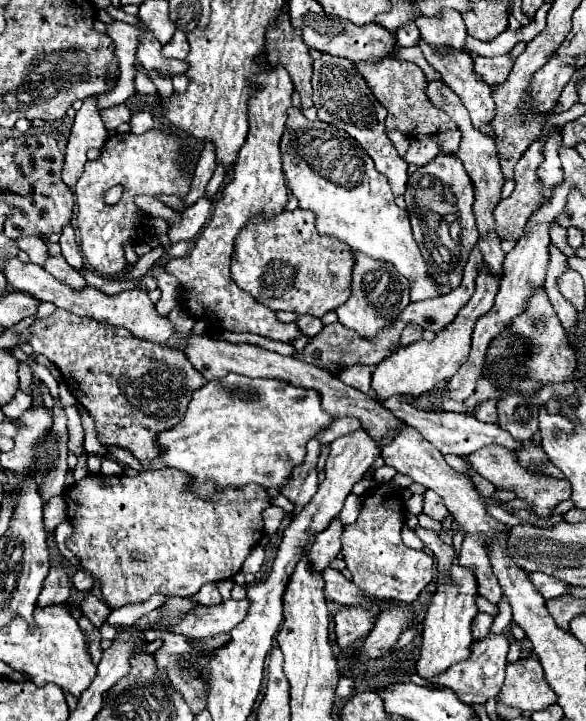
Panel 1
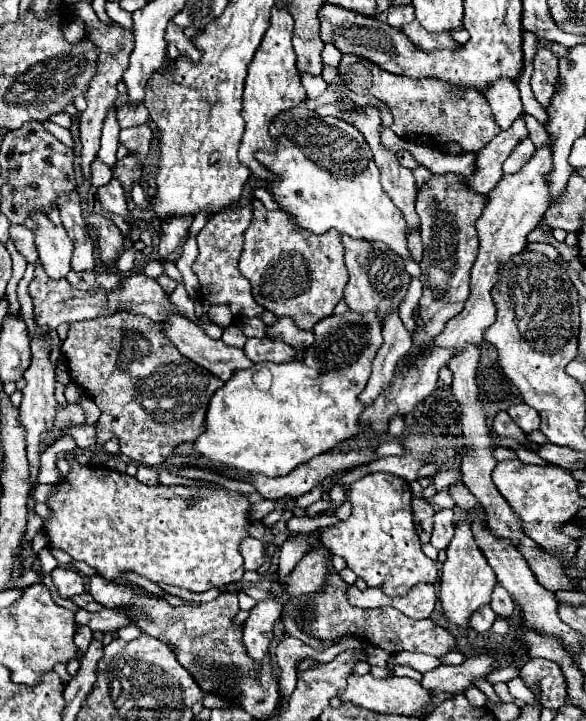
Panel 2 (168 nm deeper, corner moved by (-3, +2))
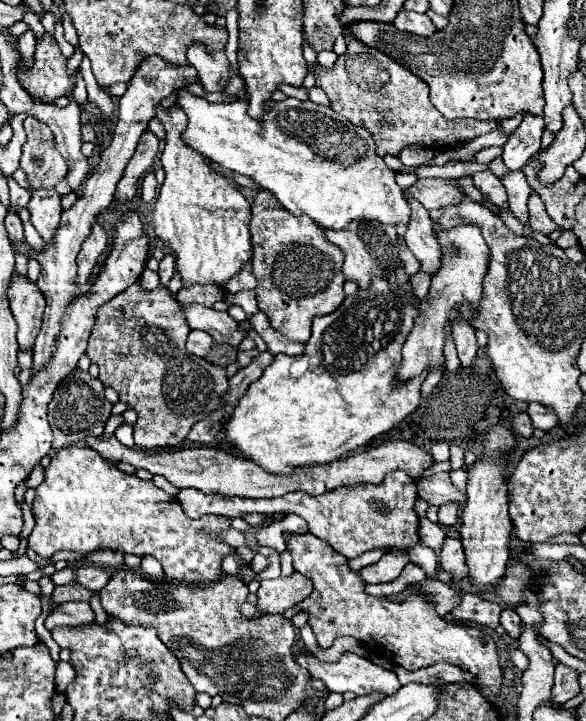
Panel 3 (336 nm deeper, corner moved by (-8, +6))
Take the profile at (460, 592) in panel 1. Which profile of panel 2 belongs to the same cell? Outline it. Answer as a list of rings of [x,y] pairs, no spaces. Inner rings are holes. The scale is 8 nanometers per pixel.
[[[461,516],[457,526],[455,526],[455,536],[447,548],[447,560],[443,562],[441,568],[441,582],[439,582],[439,602],[443,616],[465,630],[471,630],[469,626],[469,616],[479,608],[491,602],[491,592],[495,586],[495,572],[487,564],[485,556],[477,548],[473,534],[471,534],[471,516]]]

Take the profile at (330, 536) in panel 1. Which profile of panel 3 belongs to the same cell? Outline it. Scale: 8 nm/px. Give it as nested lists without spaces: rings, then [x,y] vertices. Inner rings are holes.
[[[294,572],[290,578],[262,580],[256,592],[256,610],[260,616],[284,614],[288,608],[300,604],[312,592],[312,582],[306,576]]]

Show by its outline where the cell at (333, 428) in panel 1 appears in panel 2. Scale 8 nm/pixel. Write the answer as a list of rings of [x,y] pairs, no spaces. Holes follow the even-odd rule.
[[[391,312],[383,324],[383,344],[373,360],[371,376],[365,386],[365,390],[359,394],[359,402],[367,408],[373,404],[375,396],[387,388],[393,380],[393,368],[401,356],[405,356],[411,350],[411,334],[405,330],[401,318],[397,312]]]

